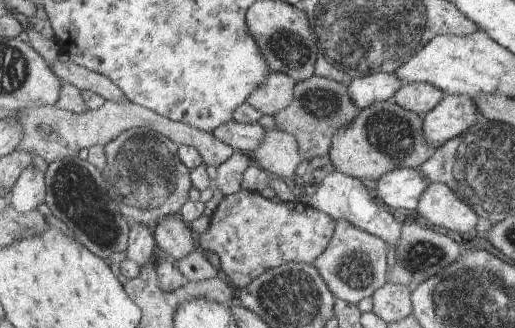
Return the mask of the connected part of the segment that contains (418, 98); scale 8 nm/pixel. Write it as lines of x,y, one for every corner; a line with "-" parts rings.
409,83
404,85
394,96
393,100
405,109
417,112
423,116
444,100
446,93
430,83

